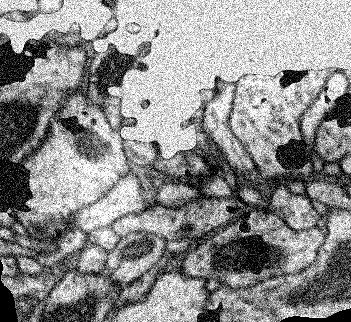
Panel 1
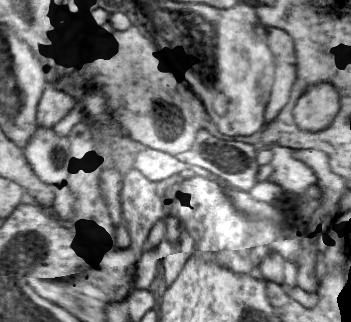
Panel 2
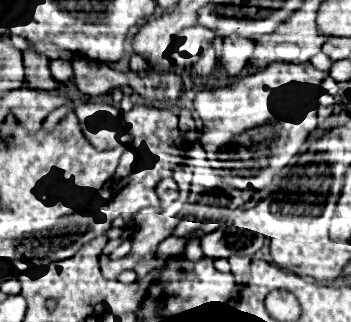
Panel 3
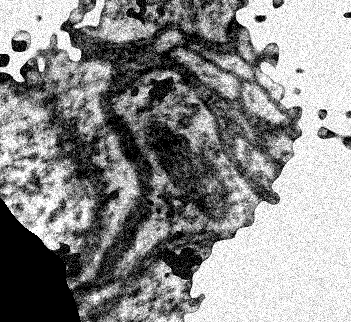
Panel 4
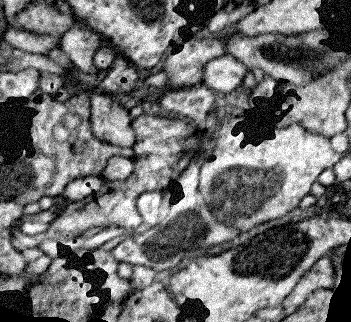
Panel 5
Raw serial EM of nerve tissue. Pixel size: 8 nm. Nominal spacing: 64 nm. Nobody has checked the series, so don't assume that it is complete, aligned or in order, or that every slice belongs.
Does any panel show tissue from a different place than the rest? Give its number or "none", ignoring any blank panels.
4

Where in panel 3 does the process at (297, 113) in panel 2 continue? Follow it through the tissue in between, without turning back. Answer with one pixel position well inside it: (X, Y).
(285, 307)

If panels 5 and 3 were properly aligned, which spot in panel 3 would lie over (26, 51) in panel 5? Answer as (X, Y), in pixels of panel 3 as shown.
(0, 101)

